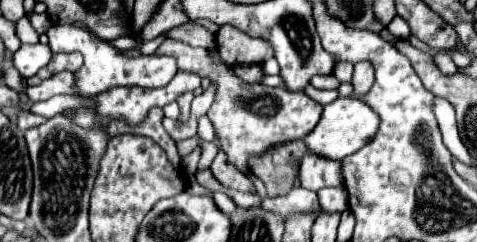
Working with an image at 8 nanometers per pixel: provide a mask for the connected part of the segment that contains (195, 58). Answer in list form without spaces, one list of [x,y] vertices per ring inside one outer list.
[[[165,39],[157,49],[161,55],[169,55],[177,59],[177,67],[183,71],[193,71],[199,77],[209,77],[217,83],[217,95],[209,109],[209,119],[219,135],[219,145],[227,153],[229,161],[241,169],[243,173],[249,169],[247,157],[253,153],[263,153],[269,145],[277,145],[277,141],[291,141],[301,139],[309,133],[315,123],[319,121],[323,107],[301,93],[289,93],[281,87],[265,87],[265,85],[249,85],[241,81],[231,67],[225,63],[215,63],[209,53],[201,47],[191,47],[183,41]]]

